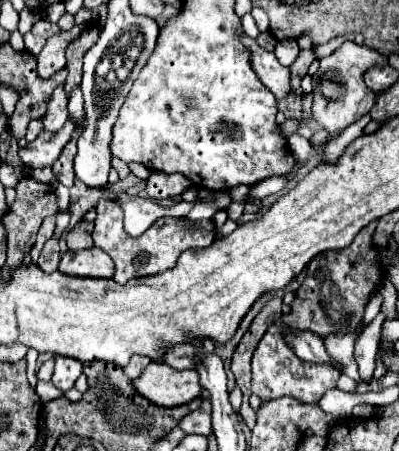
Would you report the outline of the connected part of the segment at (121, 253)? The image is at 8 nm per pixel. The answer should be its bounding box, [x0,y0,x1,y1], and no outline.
[93,201,217,283]

